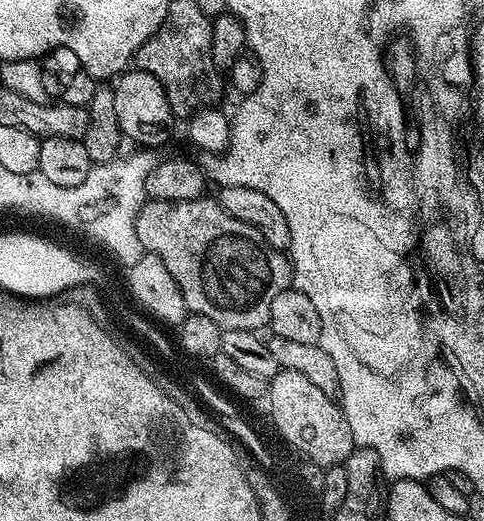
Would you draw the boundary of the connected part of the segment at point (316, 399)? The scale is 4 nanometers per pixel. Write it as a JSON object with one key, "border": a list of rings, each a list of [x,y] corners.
{"border":[[[280,370],[270,379],[270,402],[269,417],[279,421],[290,443],[300,449],[302,457],[308,458],[317,467],[341,466],[357,448],[342,405],[336,399],[325,396],[325,392],[301,376],[301,372]]]}

